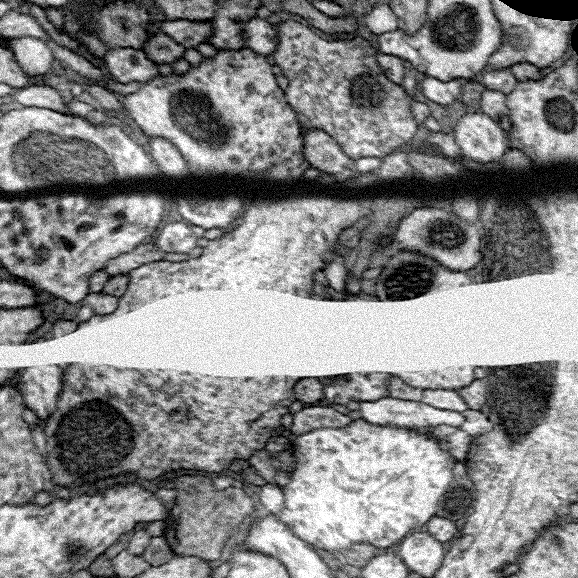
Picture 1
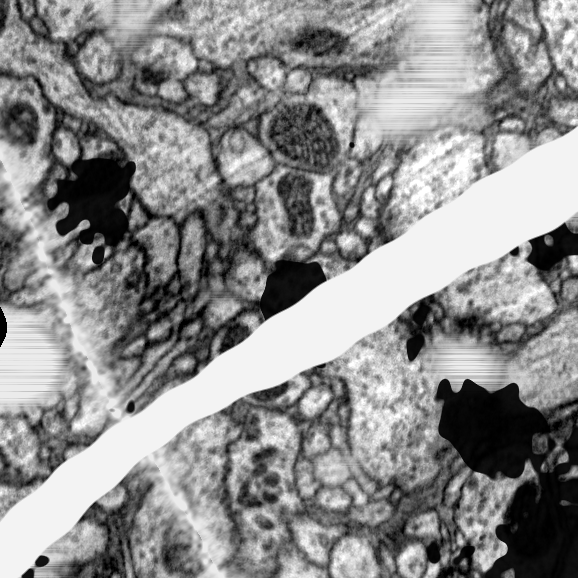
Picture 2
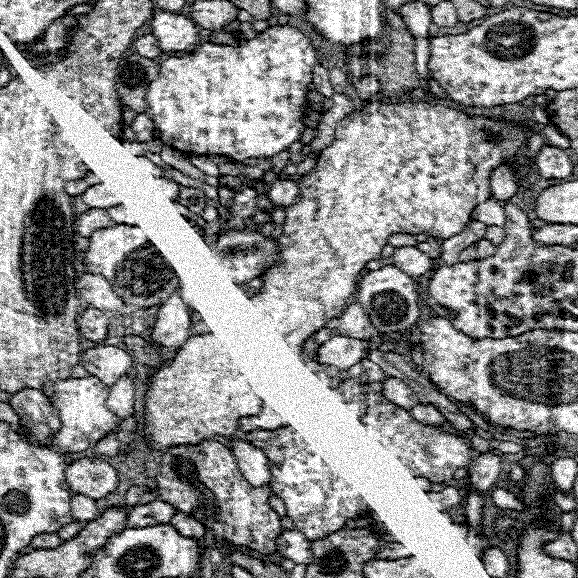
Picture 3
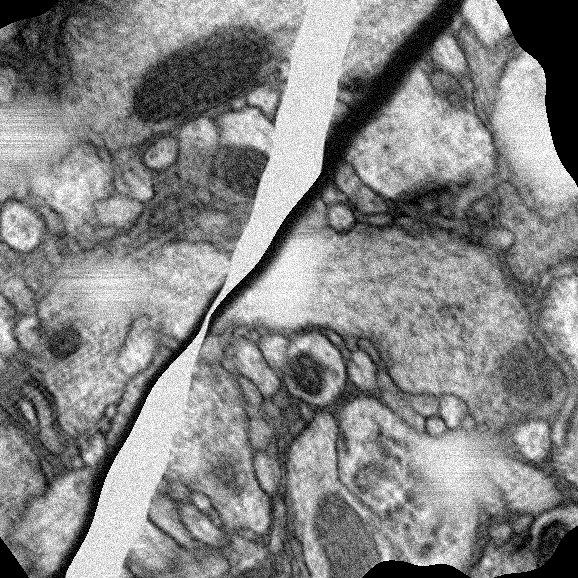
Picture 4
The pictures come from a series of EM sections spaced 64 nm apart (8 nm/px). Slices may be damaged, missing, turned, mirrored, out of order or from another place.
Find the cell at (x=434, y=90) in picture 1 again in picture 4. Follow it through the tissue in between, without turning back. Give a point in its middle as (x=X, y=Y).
(x=13, y=285)

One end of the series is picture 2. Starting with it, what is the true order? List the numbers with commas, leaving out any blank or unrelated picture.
2, 3, 4, 1

